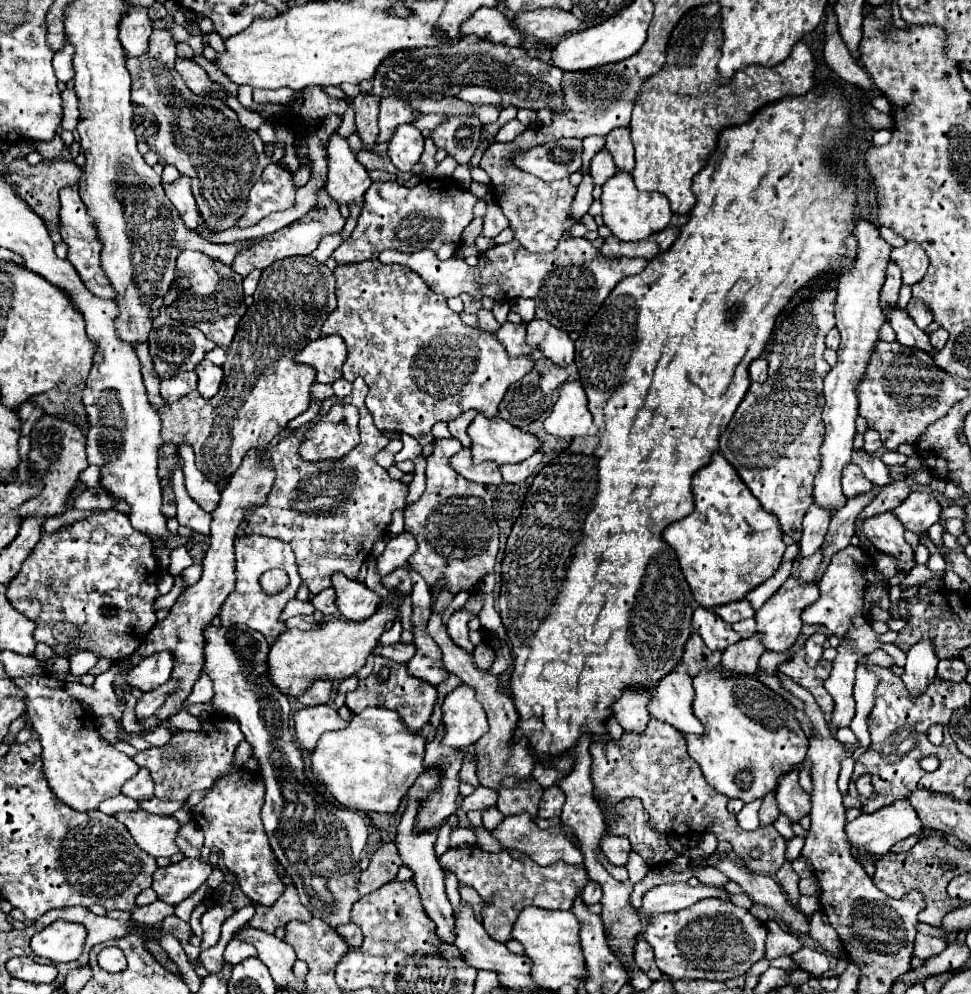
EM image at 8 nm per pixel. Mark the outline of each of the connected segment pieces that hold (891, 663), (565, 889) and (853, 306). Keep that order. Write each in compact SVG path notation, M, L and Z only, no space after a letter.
M877 649L873 655L867 655L867 659L877 665L883 665L883 667L895 667L895 659L889 653L885 653L883 649Z
M465 847L465 849L449 849L439 857L439 863L453 871L459 879L459 883L471 885L477 889L477 893L487 901L493 897L493 903L489 903L483 909L483 927L487 929L493 939L505 943L511 939L511 925L515 923L517 911L521 911L527 905L543 907L543 909L571 909L573 899L579 889L585 887L587 871L579 865L563 865L563 861L555 865L535 865L529 857L525 861L513 859L509 851L499 853L487 853L479 847Z
M857 221L853 235L857 237L857 259L855 267L839 277L839 293L835 305L835 319L837 329L841 333L841 345L837 349L839 361L825 377L825 407L823 407L823 423L827 427L825 441L821 447L821 471L815 477L815 503L821 507L839 509L845 505L845 497L841 491L841 473L843 467L851 461L853 449L853 435L855 435L855 419L859 415L859 401L857 401L857 385L863 381L871 353L879 341L879 329L887 321L885 313L879 305L879 293L885 281L885 267L891 253L887 241L881 239L877 227L871 221Z

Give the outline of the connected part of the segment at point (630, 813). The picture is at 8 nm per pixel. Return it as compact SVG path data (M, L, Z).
M631 797L617 805L617 811L623 813L621 821L613 821L609 825L609 833L613 835L625 835L631 841L633 851L637 851L649 867L659 867L671 859L677 857L677 853L669 847L667 835L653 831L647 825L647 811L643 809L643 803L639 799Z

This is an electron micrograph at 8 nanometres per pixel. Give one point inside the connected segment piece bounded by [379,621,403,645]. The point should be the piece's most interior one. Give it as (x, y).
(393, 635)

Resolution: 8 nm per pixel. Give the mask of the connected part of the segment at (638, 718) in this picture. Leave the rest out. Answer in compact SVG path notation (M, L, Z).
M627 687L623 689L621 699L617 699L611 705L613 717L619 721L619 725L625 731L633 731L633 733L641 733L647 723L649 723L649 711L647 711L647 691L637 689L637 687Z

